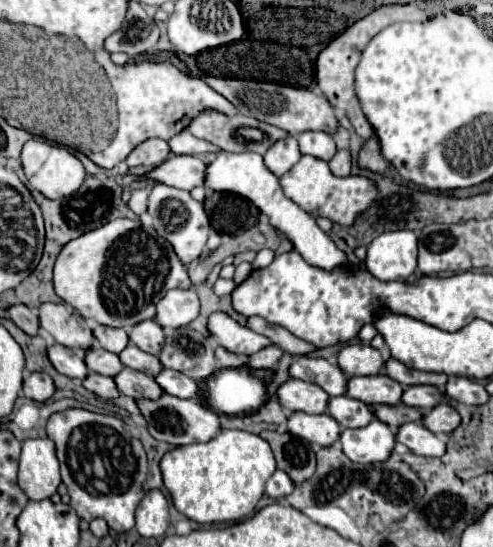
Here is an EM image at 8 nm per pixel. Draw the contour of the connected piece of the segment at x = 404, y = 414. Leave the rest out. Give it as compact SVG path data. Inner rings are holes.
M375 405L373 407L373 415L383 421L385 425L389 427L399 427L403 423L409 423L409 421L421 421L423 413L415 407L407 407L407 405Z

